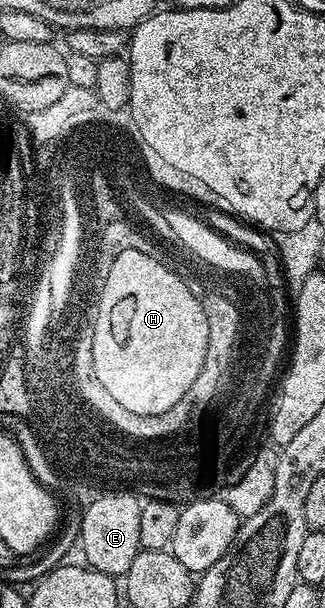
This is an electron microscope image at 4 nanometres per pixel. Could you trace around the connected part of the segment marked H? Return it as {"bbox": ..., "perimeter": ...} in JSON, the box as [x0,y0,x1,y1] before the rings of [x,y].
{"bbox":[90,249,207,415],"perimeter":[[[136,249],[126,250],[125,253],[119,254],[109,268],[109,274],[106,277],[105,285],[102,286],[97,302],[97,321],[91,326],[90,348],[92,346],[92,352],[90,352],[90,359],[94,362],[98,382],[102,382],[103,386],[106,386],[106,391],[111,393],[119,405],[126,406],[127,409],[134,410],[137,414],[161,415],[163,411],[170,410],[190,390],[190,386],[195,384],[195,380],[203,368],[207,350],[206,314],[203,313],[201,297],[195,296],[188,287],[190,287],[189,281],[176,276],[168,268],[159,267],[150,257]]]}

